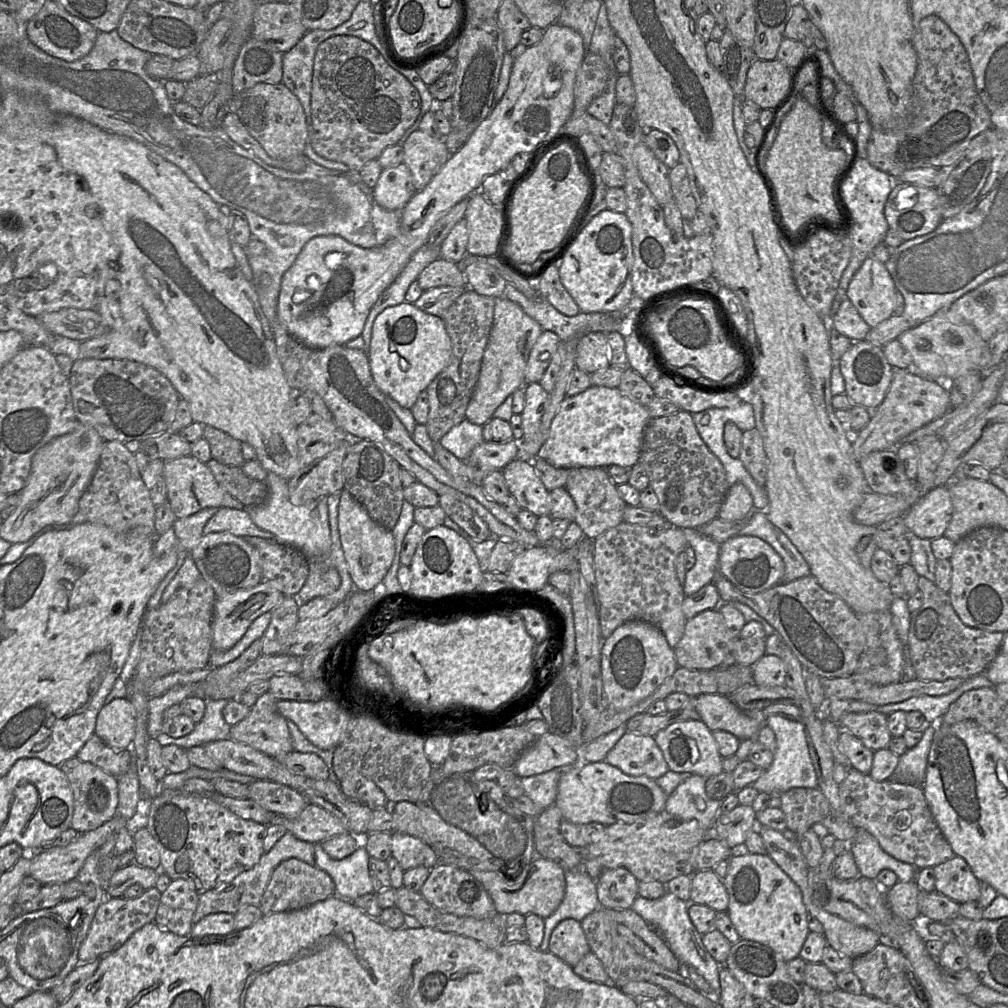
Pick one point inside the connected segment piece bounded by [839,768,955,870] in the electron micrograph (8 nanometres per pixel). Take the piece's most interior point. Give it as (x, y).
(896, 814)

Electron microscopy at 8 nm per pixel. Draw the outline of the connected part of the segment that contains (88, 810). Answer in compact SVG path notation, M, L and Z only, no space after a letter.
M72 758L63 762L59 768L66 775L74 798L71 828L79 834L94 830L117 815L118 780L101 768L79 759Z

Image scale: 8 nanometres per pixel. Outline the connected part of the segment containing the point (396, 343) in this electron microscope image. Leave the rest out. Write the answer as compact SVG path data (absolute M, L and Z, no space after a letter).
M407 301L386 308L375 320L368 349L372 377L381 392L394 399L403 408L411 409L419 394L425 391L435 377L450 362L452 345L442 318L428 314Z

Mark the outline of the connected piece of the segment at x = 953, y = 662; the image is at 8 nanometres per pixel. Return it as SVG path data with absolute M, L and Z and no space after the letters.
M923 576L918 578L918 590L923 594L923 603L916 611L911 613L908 637L910 658L917 679L923 681L944 681L950 678L962 678L965 680L979 674L984 674L998 654L1005 633L990 632L964 624L955 612L949 594Z

